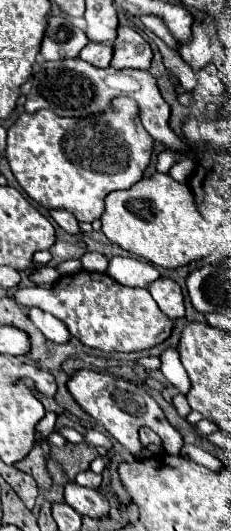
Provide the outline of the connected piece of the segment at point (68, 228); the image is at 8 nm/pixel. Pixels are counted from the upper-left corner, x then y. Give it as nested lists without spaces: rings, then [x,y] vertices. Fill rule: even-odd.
[[[51,210],[49,214],[53,216],[53,220],[55,220],[67,234],[71,234],[71,236],[79,236],[79,234],[81,234],[79,224],[77,224],[77,220],[73,218],[73,214],[69,214],[69,212],[55,212],[55,210]]]

